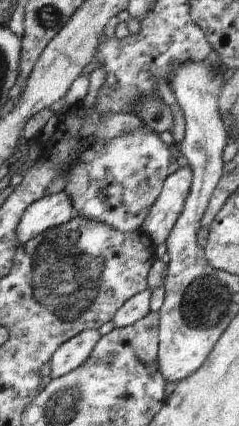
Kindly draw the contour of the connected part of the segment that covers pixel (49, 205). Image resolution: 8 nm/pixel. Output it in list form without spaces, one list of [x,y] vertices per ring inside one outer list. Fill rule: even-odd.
[[[65,191],[45,196],[31,204],[19,222],[18,246],[48,229],[59,227],[74,218],[74,207]]]

